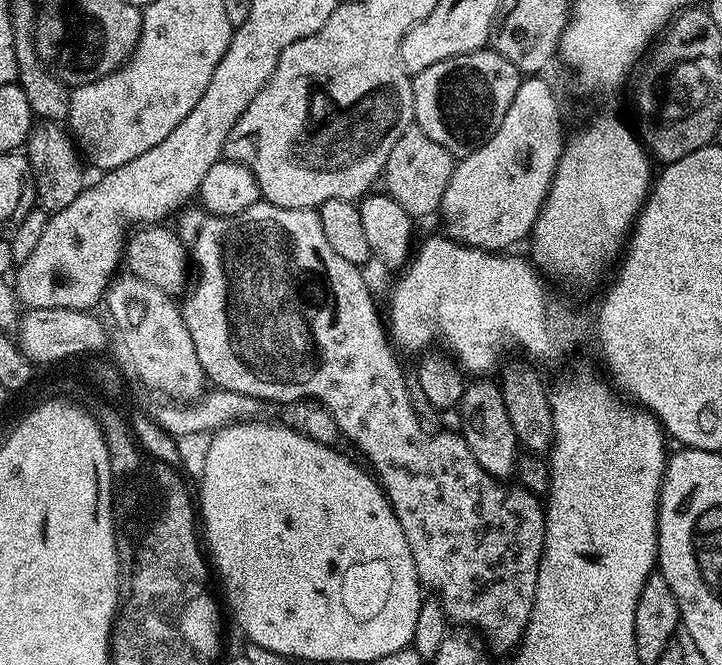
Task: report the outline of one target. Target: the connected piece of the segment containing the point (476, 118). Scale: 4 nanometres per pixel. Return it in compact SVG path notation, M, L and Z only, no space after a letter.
M485 46L470 54L458 54L412 76L412 93L414 94L414 124L421 128L434 142L438 142L454 158L463 158L478 150L502 126L514 94L518 94L522 73L510 62L498 54L495 48Z

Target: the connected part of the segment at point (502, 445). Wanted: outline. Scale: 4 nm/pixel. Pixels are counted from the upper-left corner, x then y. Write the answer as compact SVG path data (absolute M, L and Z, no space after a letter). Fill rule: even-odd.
M480 378L465 383L464 393L458 405L458 413L464 421L458 425L470 454L478 458L478 466L497 478L508 478L516 471L518 441L514 426L510 426L510 414L506 414L506 402L500 393L499 383L492 378ZM492 379L492 380L488 380Z

